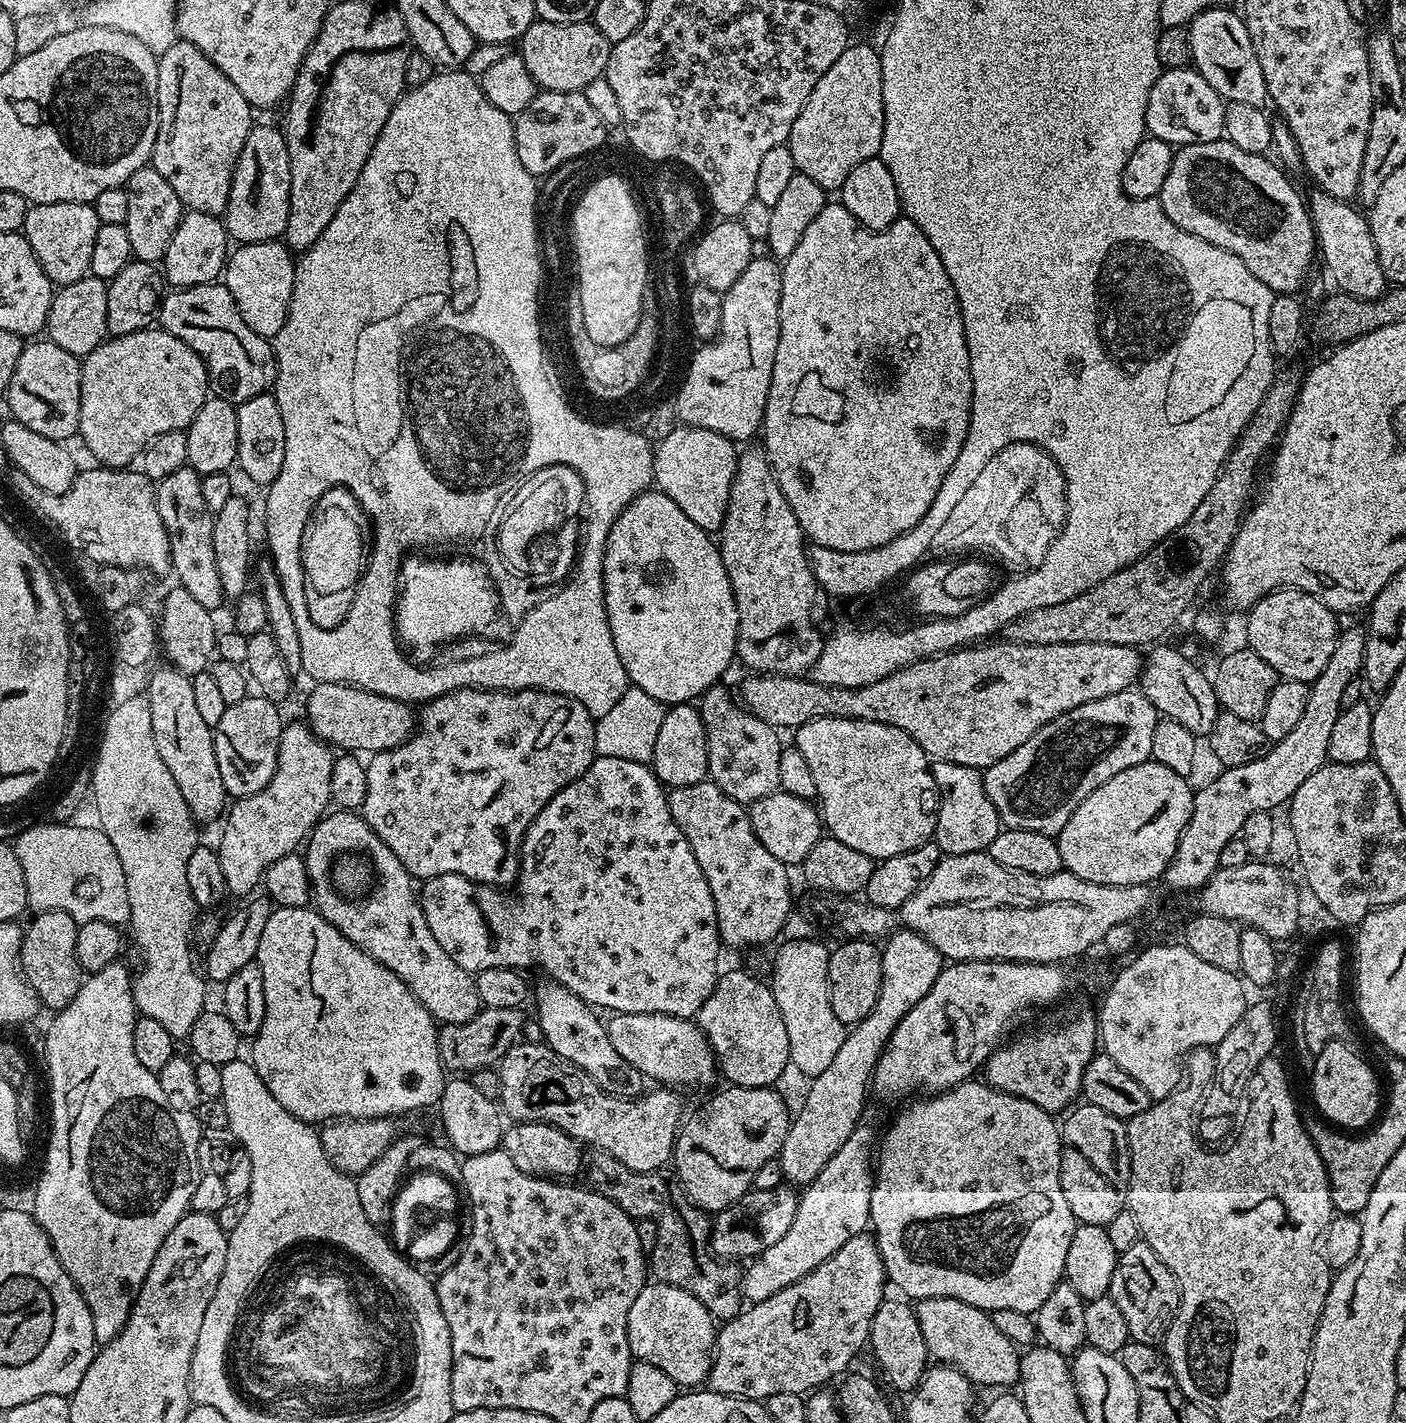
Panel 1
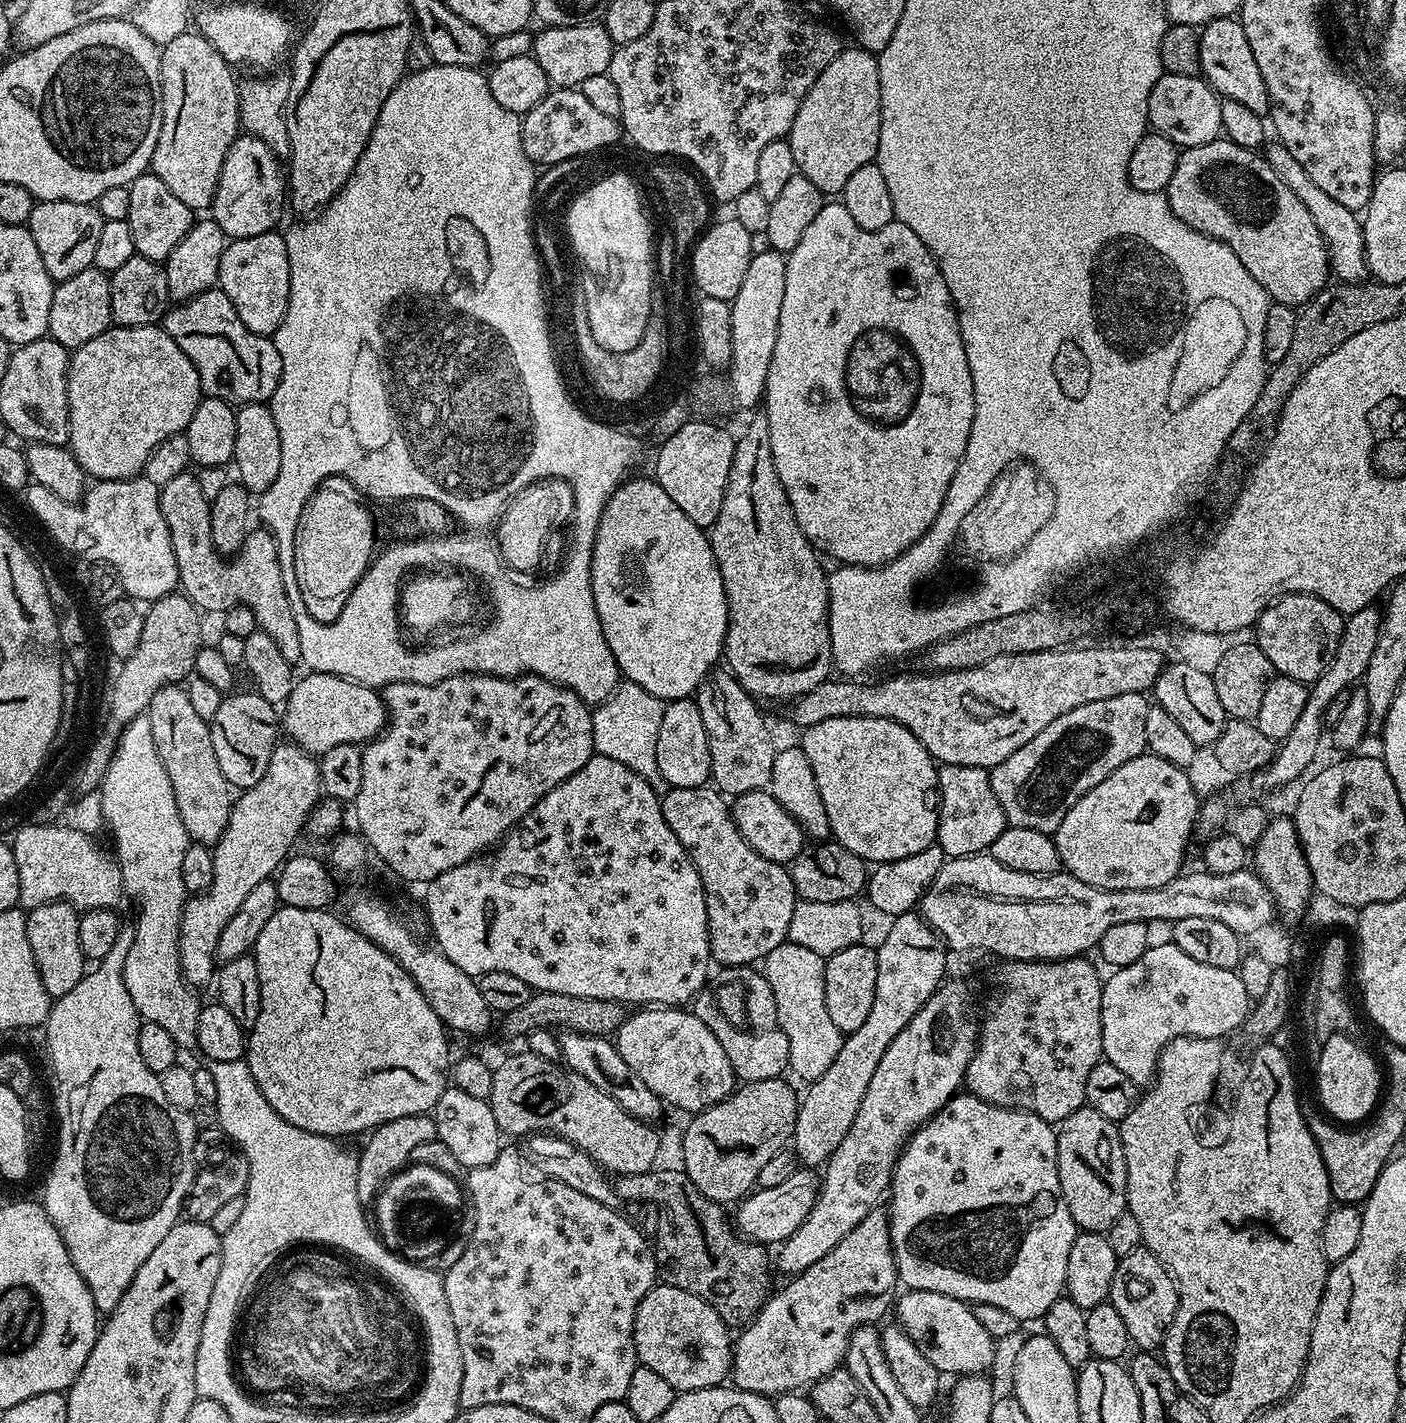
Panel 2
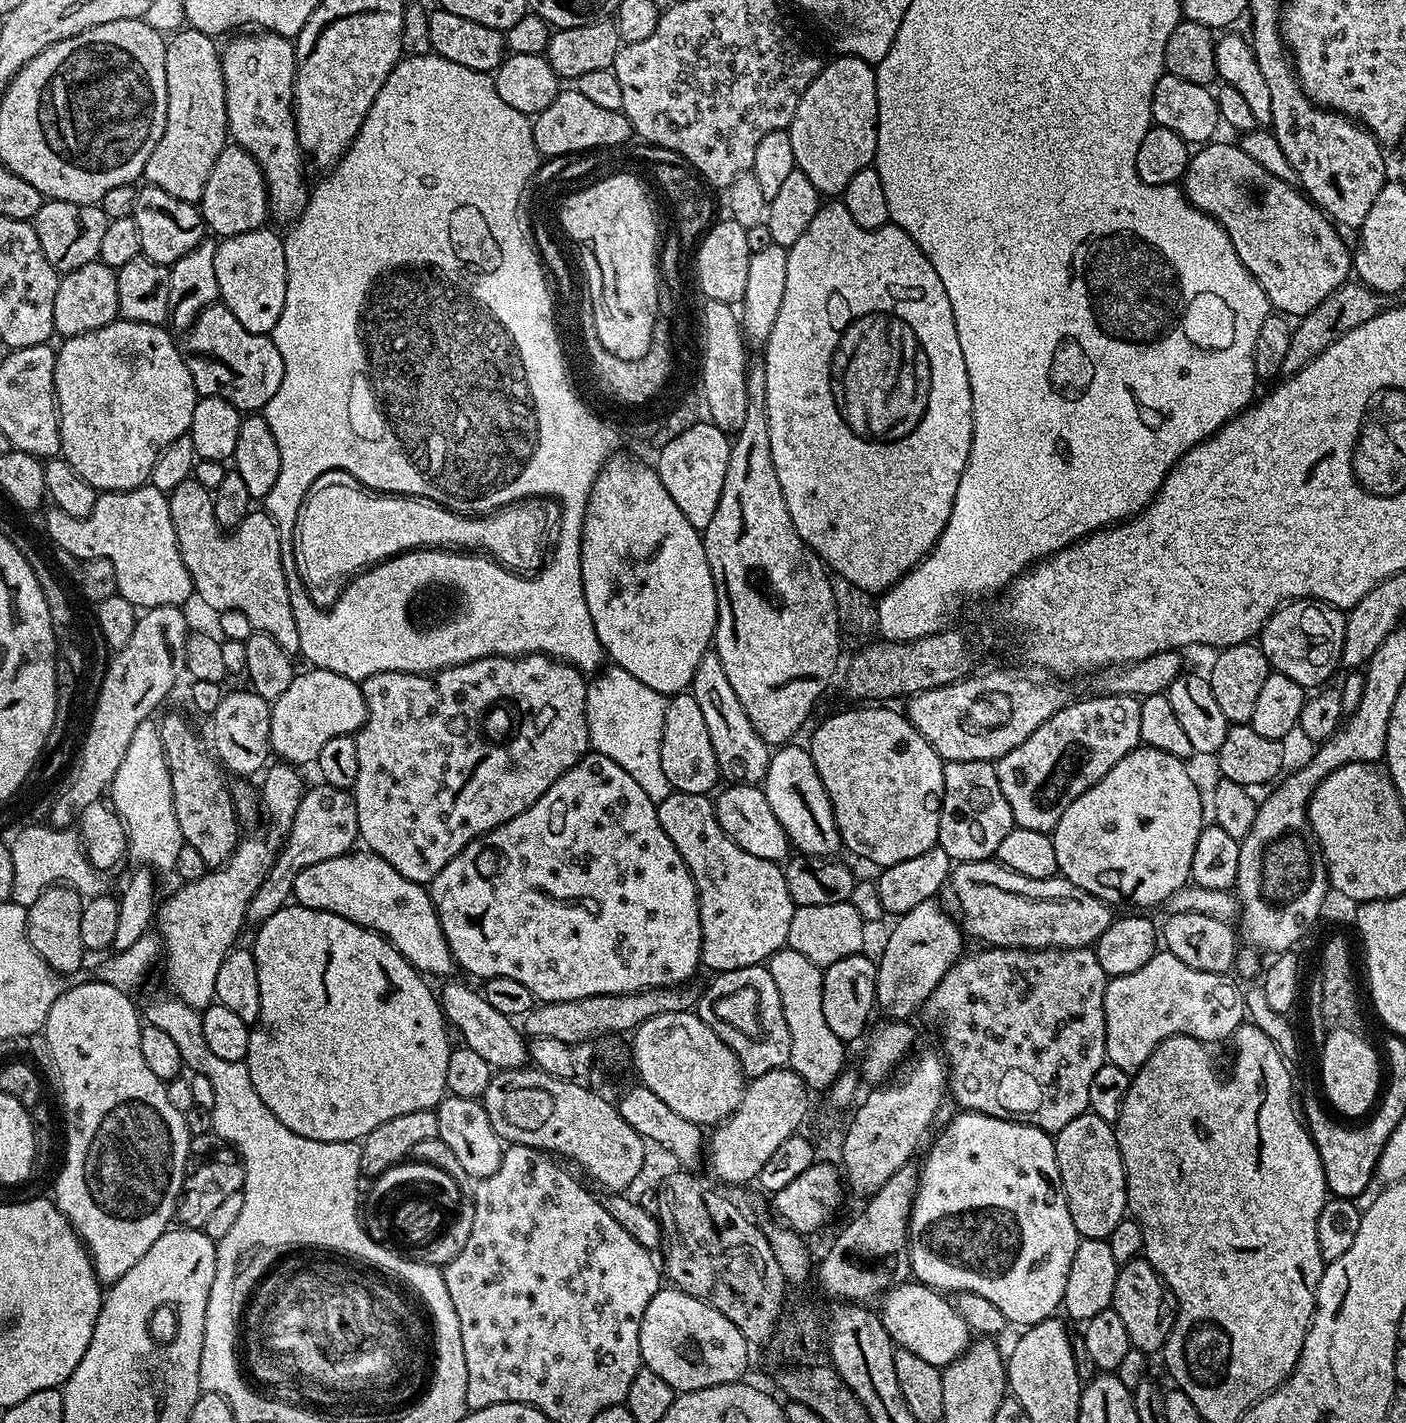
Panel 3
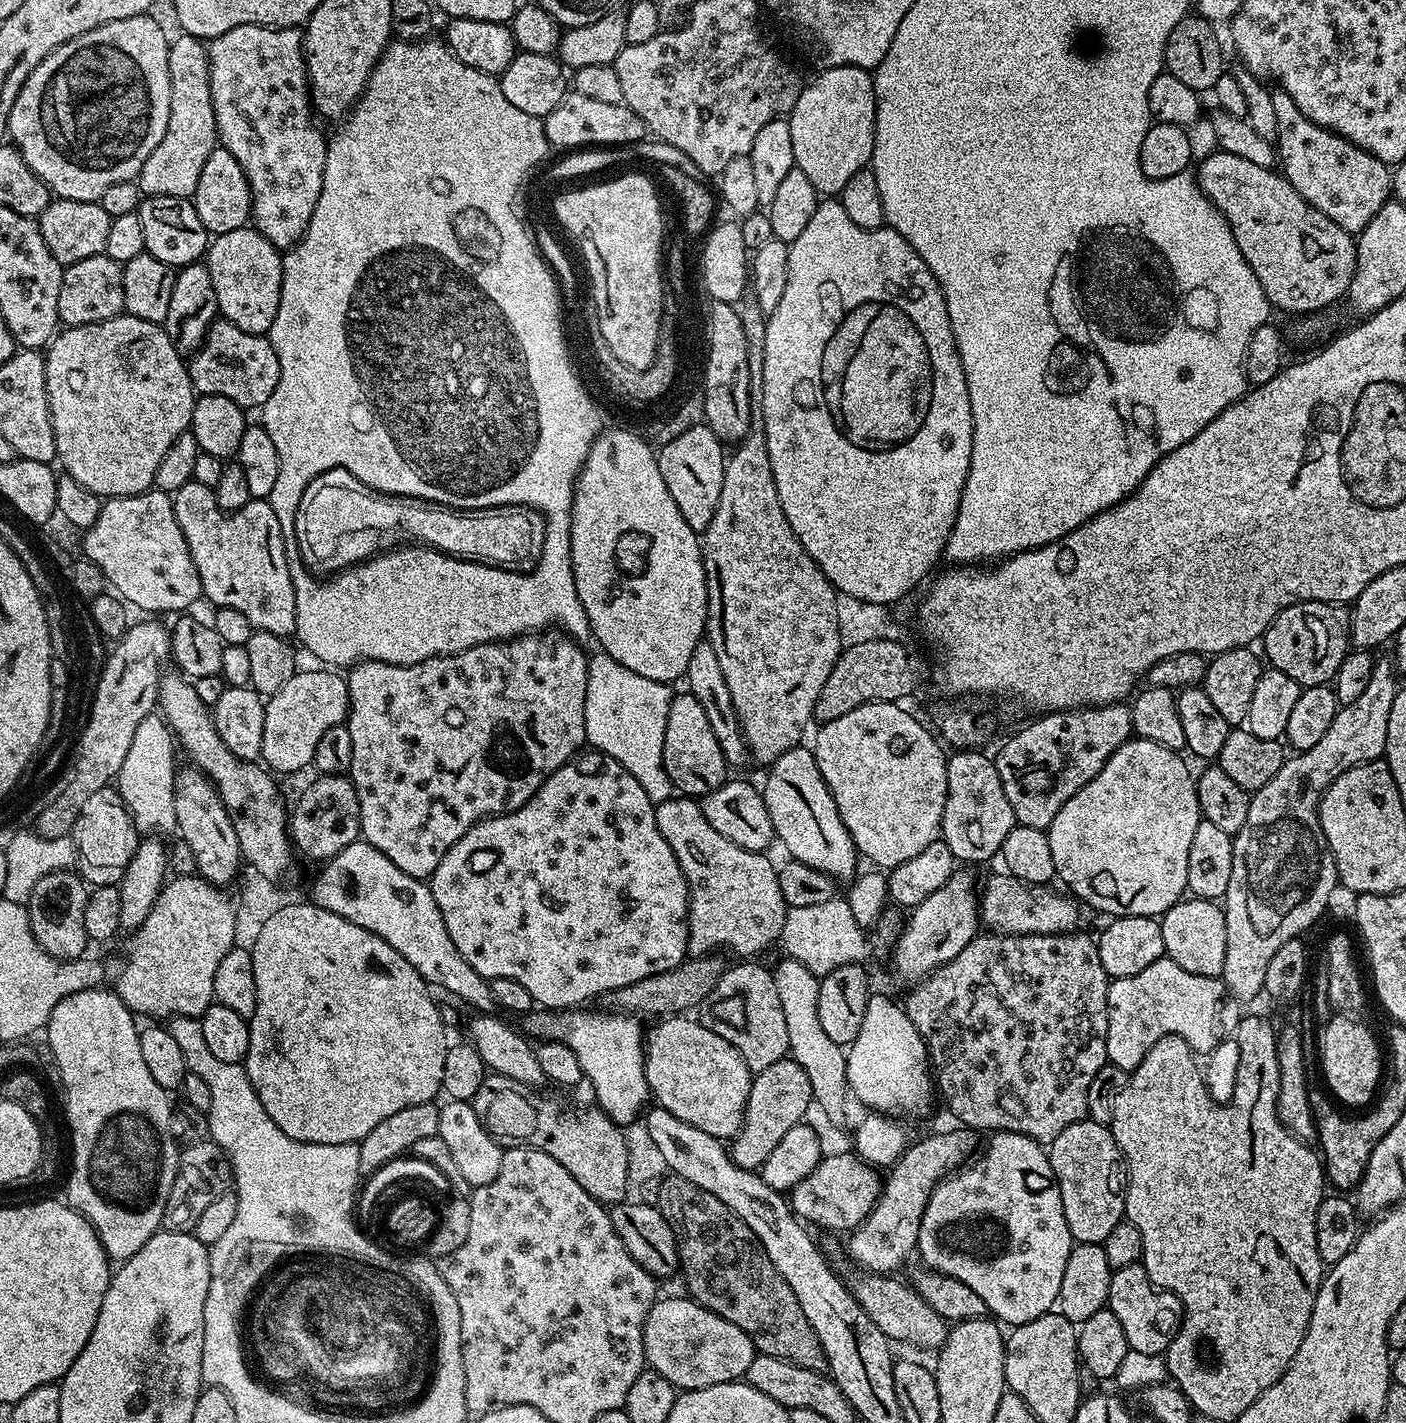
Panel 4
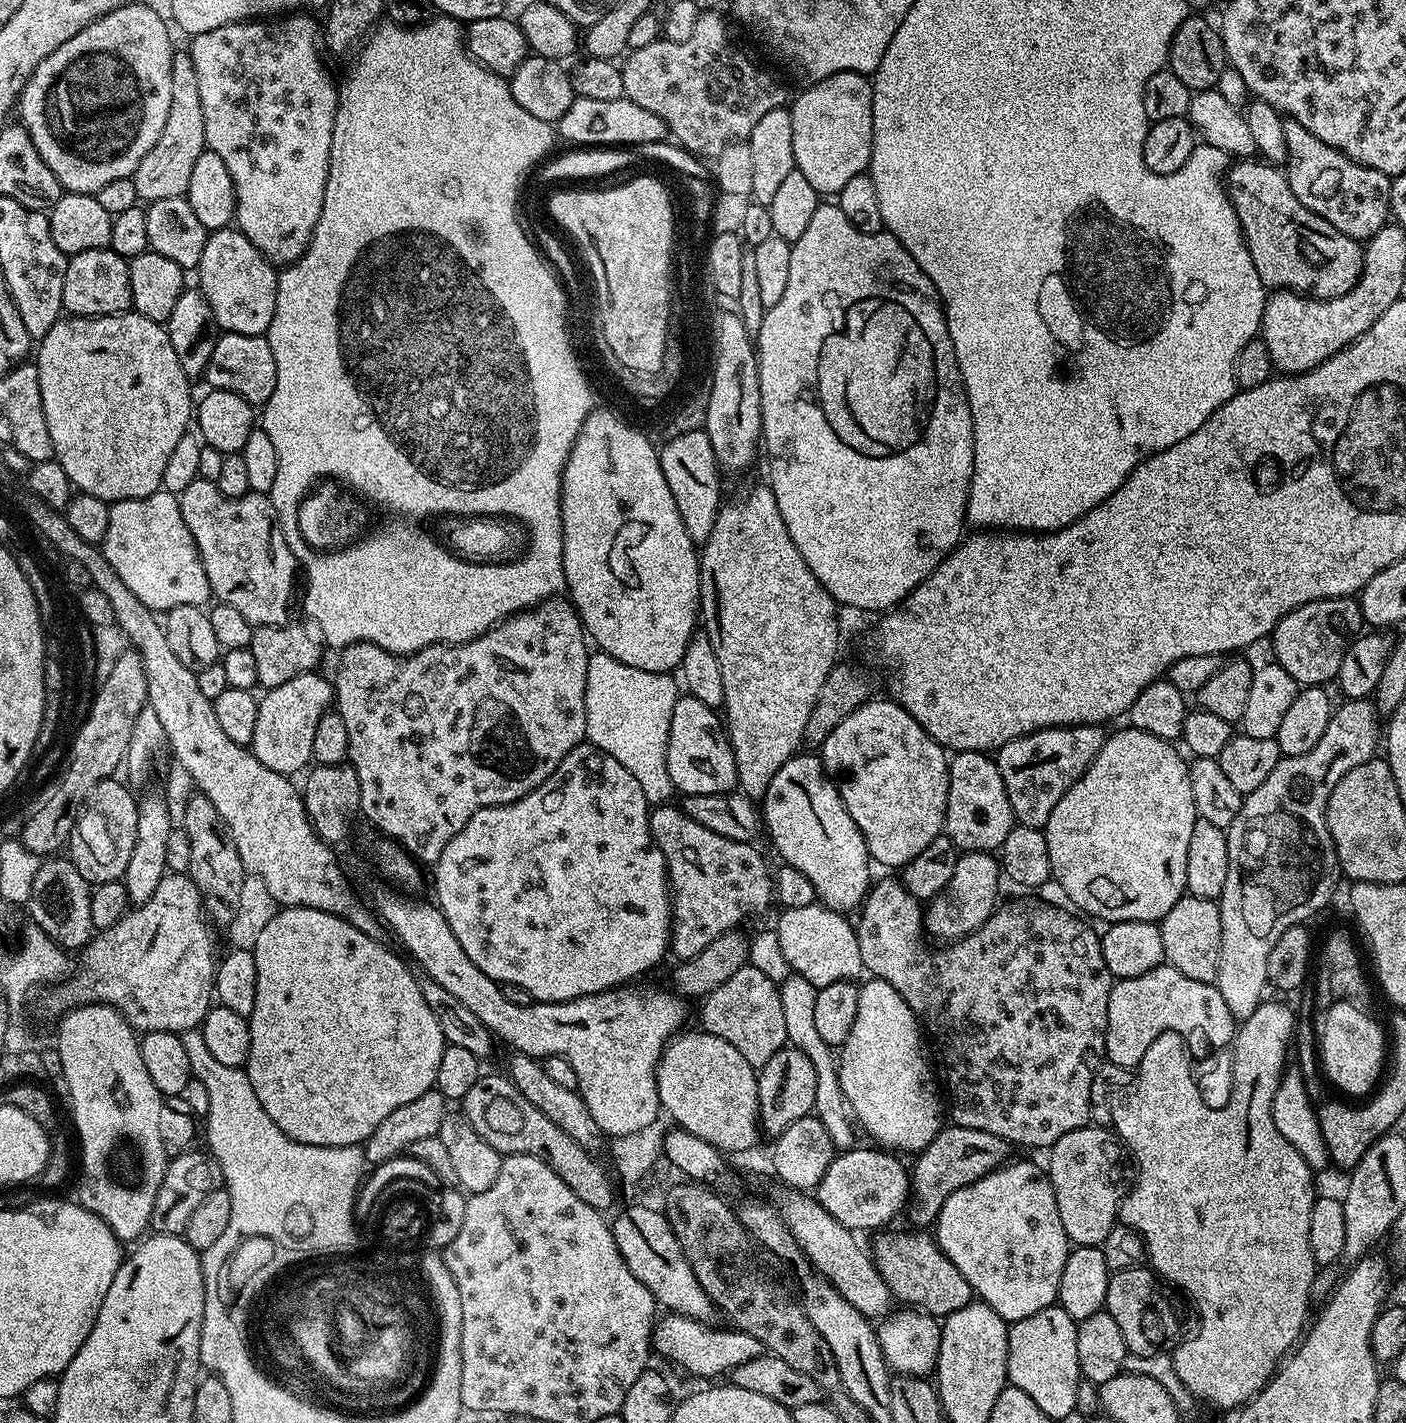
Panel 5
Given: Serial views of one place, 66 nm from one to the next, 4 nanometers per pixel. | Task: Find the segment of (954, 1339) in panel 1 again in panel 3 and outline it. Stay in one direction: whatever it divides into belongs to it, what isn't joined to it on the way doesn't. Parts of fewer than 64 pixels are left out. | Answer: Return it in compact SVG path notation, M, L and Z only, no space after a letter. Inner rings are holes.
M905 1282L895 1284L879 1297L879 1304L878 1315L897 1349L918 1354L918 1358L941 1370L967 1350L970 1330L966 1322L962 1322L962 1314L958 1314L955 1303L945 1293L919 1282Z

